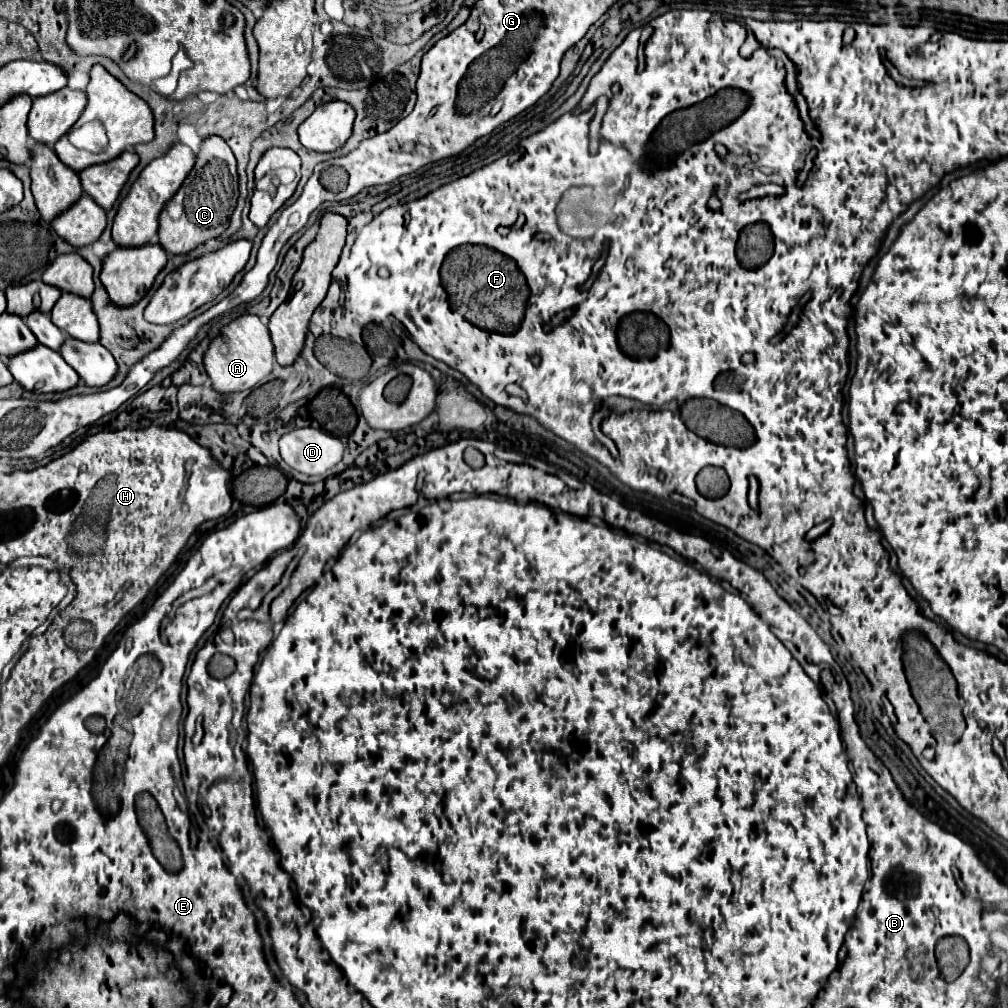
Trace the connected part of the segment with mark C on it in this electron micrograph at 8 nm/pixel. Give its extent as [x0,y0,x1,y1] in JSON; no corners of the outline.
[160,137,238,255]

